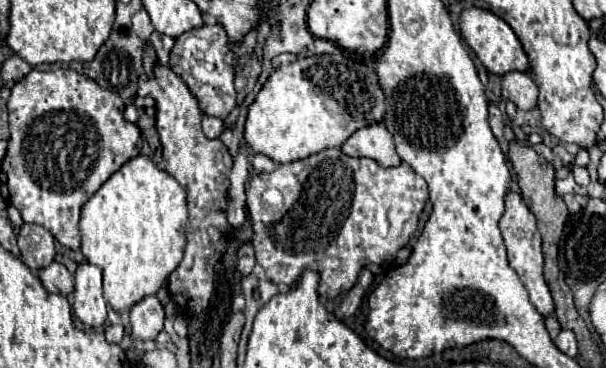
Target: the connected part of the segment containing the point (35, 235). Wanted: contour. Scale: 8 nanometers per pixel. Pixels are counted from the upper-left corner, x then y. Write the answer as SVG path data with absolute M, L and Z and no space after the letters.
M23 224L19 230L19 250L21 260L33 270L47 268L55 258L55 240L49 230L37 224Z

